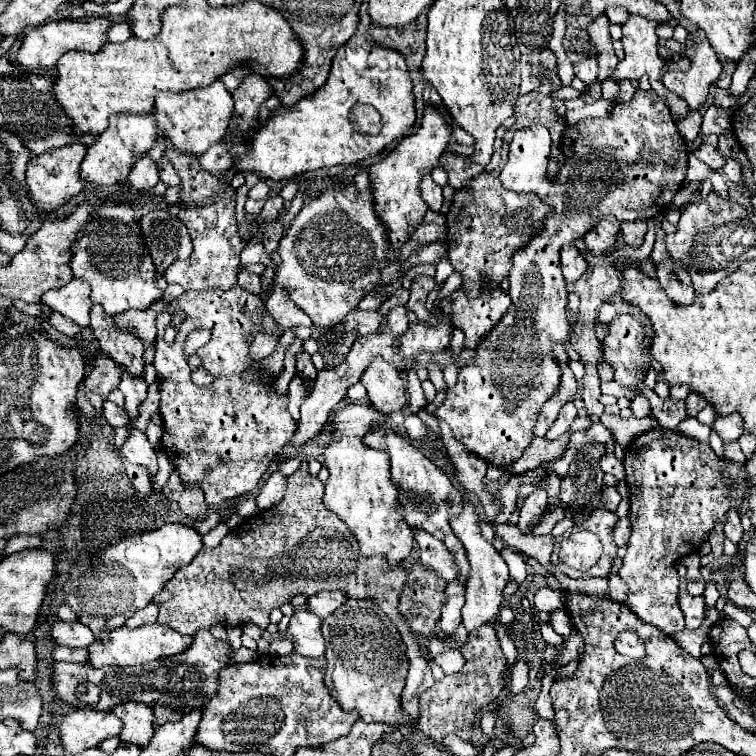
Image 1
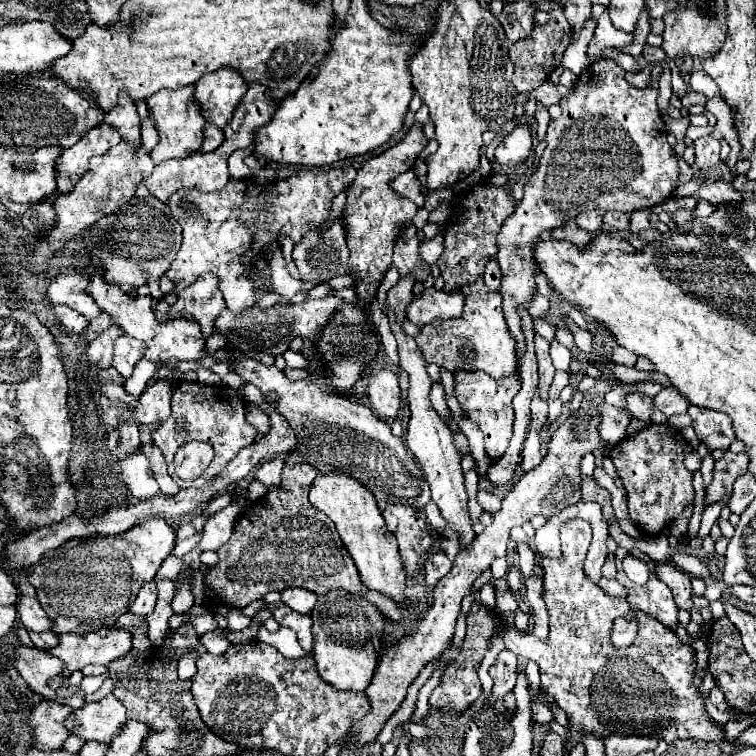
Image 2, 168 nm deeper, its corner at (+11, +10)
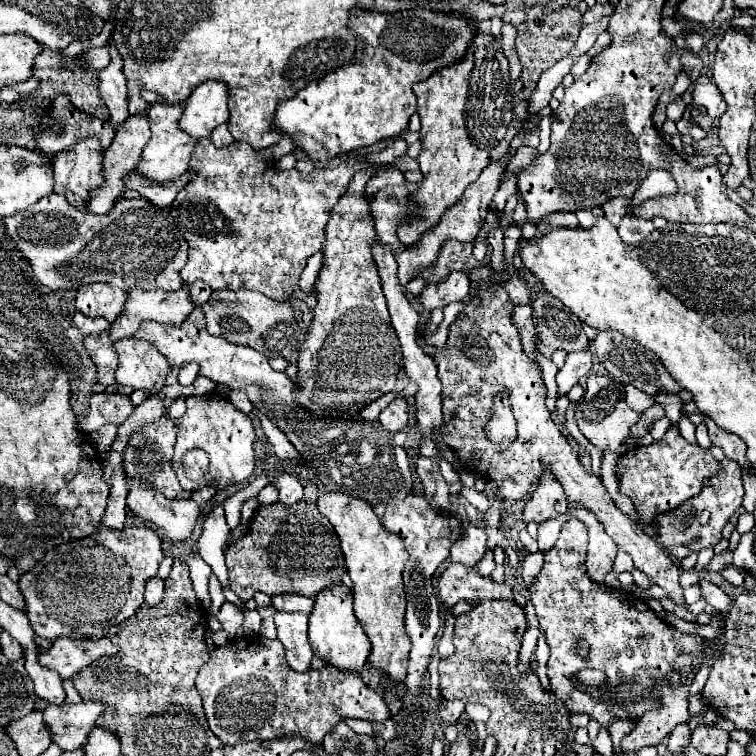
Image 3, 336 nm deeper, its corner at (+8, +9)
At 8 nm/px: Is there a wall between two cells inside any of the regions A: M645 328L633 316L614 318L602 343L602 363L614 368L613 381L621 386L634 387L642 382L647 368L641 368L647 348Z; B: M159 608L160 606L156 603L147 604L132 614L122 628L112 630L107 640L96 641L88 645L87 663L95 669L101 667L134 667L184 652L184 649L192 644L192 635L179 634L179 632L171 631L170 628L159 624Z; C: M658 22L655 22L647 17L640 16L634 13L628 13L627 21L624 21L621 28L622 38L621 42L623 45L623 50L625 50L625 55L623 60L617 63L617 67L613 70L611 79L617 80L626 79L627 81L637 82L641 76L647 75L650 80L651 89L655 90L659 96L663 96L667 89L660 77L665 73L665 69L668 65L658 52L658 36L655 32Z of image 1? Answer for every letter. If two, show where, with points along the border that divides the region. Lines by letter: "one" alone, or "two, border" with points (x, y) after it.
A: one
B: two, border (157, 623), (144, 623), (136, 627), (126, 625)
C: one

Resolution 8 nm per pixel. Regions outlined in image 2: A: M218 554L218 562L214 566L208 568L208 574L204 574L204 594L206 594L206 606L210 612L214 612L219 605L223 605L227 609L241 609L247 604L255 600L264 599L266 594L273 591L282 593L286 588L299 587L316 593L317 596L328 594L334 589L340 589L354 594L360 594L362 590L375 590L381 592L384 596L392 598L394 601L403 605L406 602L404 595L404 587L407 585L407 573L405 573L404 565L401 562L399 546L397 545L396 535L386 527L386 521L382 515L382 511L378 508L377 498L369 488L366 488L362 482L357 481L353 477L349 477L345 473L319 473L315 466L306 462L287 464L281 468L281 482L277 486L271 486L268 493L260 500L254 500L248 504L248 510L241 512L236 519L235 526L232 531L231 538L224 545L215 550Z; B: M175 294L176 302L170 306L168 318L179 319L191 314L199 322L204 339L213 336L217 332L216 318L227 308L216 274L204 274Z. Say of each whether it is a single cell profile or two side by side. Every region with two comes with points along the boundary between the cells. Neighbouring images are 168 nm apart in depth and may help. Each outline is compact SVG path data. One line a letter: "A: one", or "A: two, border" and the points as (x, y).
A: two, border (318, 472), (309, 487), (309, 501), (332, 522), (359, 571), (360, 580), (366, 586)
B: one

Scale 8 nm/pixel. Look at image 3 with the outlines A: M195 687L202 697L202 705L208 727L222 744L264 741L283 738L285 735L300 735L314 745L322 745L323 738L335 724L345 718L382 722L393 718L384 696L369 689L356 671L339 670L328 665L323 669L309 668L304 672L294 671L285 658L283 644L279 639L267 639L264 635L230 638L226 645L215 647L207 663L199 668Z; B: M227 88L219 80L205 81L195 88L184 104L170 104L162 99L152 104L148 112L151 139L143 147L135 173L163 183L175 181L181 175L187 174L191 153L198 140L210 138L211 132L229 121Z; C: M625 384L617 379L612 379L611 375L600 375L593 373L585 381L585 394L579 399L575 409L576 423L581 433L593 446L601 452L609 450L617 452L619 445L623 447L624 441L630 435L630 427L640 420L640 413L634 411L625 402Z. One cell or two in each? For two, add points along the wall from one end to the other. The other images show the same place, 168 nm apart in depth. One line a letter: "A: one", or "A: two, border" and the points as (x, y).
A: one
B: two, border (182, 104), (178, 126), (197, 140)
C: one

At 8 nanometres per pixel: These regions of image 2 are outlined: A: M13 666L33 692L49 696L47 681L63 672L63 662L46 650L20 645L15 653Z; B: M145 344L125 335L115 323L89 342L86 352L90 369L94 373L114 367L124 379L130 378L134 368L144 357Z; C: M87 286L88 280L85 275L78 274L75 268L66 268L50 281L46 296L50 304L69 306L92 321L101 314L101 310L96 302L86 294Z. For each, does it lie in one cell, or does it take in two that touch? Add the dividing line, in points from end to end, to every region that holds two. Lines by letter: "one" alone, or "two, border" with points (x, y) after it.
A: one
B: two, border (124, 335), (120, 335), (112, 343), (112, 366)
C: one

